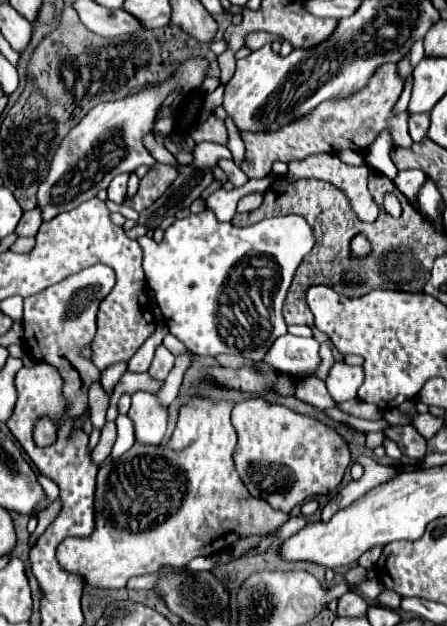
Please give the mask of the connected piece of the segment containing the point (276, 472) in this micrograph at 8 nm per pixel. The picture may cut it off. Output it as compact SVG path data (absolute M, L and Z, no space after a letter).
M249 397L237 403L233 409L233 425L239 437L233 453L233 461L239 477L243 479L245 487L253 497L265 499L273 509L279 509L283 513L289 513L295 505L303 503L307 497L335 491L349 465L349 449L333 429L325 427L323 423L317 423L307 415L293 413L283 405L269 403L263 397Z

